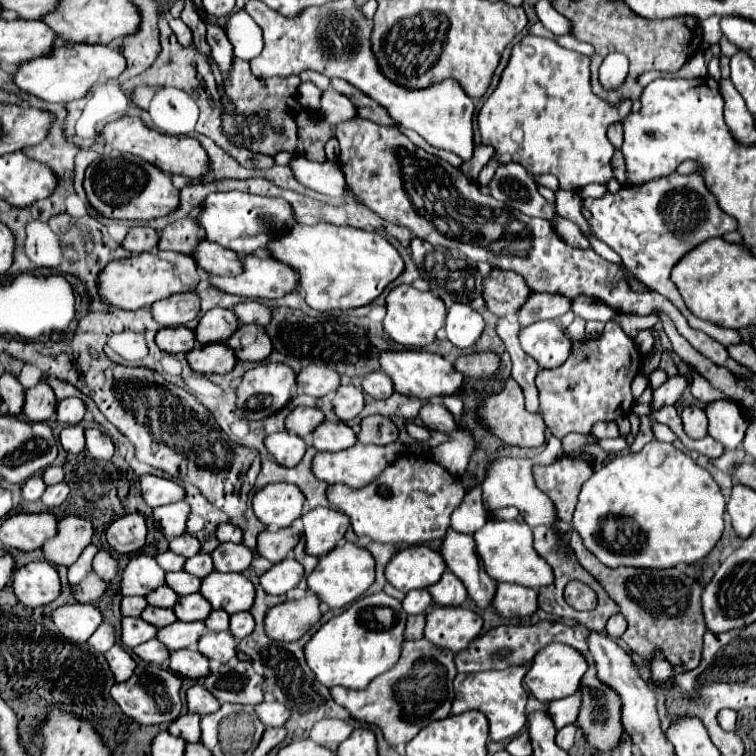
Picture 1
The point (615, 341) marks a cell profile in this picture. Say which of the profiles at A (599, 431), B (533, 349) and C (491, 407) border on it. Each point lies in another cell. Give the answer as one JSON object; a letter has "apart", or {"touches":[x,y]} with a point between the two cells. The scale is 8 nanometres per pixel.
{"A":{"touches":[600,421]},"B":{"touches":[558,365]},"C":{"touches":[543,418]}}

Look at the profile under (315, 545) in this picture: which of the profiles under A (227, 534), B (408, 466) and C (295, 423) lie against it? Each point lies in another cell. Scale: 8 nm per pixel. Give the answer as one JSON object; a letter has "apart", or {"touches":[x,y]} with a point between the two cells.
{"A":"apart","B":{"touches":[344,514]},"C":"apart"}

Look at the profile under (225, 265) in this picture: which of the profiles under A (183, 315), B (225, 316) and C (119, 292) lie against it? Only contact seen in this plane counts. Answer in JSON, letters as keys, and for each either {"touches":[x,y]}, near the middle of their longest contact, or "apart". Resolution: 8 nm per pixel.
{"A":"apart","B":"apart","C":{"touches":[196,262]}}

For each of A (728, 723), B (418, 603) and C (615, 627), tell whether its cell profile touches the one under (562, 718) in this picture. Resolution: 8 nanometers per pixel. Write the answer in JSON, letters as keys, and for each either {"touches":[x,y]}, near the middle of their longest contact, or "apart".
{"A":"apart","B":"apart","C":"apart"}

